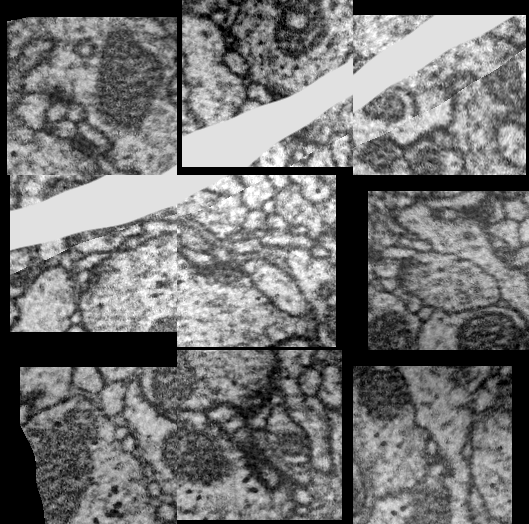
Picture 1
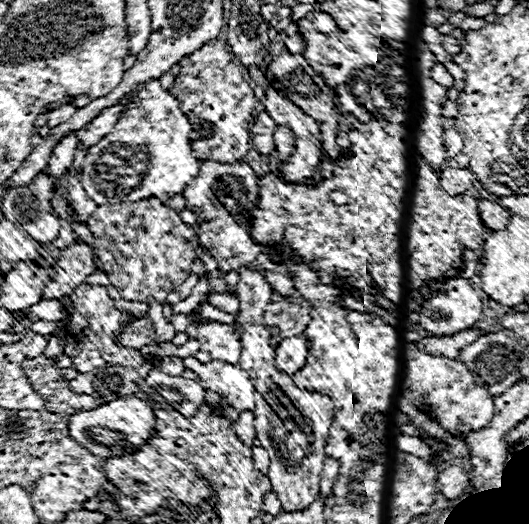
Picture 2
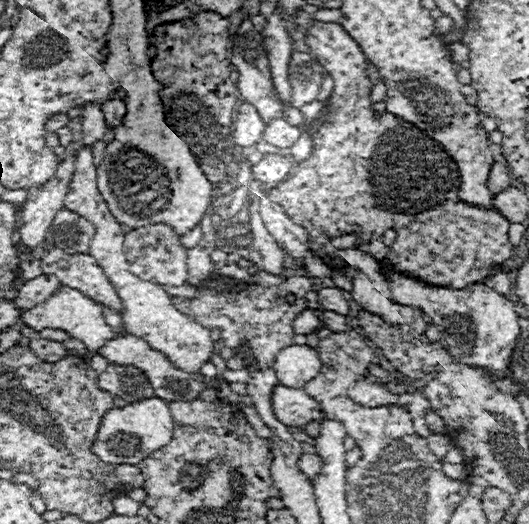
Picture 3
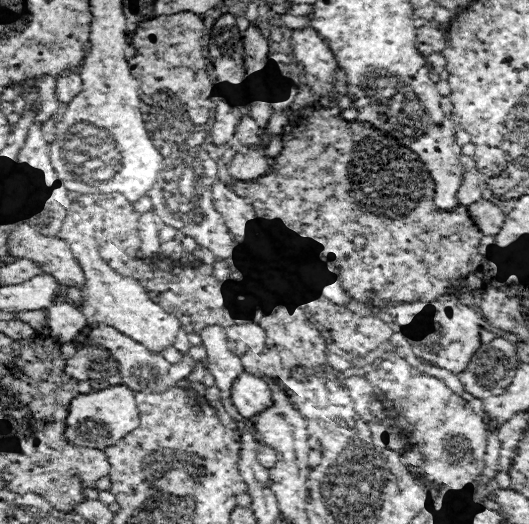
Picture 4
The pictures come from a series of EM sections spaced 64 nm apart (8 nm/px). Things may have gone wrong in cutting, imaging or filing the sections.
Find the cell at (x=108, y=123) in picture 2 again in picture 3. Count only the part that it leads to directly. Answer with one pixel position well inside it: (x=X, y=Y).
(x=114, y=110)

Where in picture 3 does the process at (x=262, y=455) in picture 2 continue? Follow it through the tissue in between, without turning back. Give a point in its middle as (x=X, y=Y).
(x=308, y=464)

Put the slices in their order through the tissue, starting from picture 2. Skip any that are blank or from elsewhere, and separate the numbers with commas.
2, 1, 4, 3

